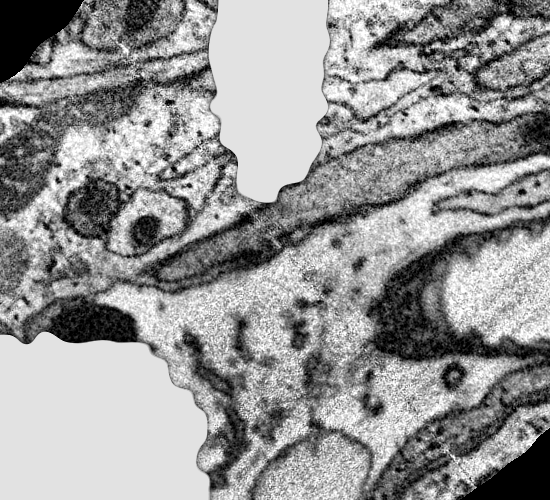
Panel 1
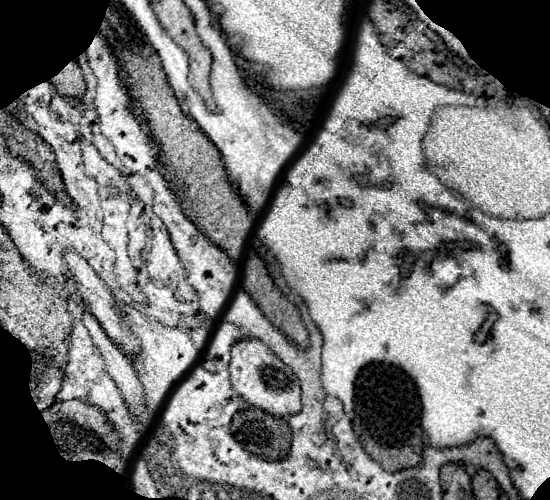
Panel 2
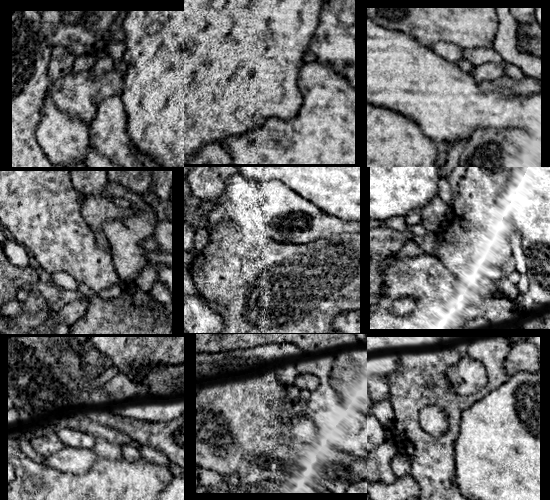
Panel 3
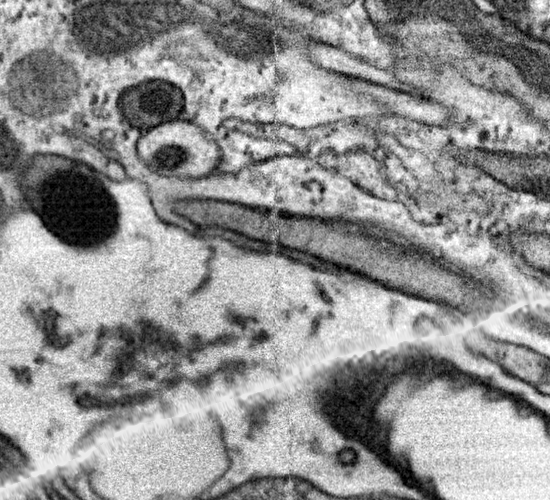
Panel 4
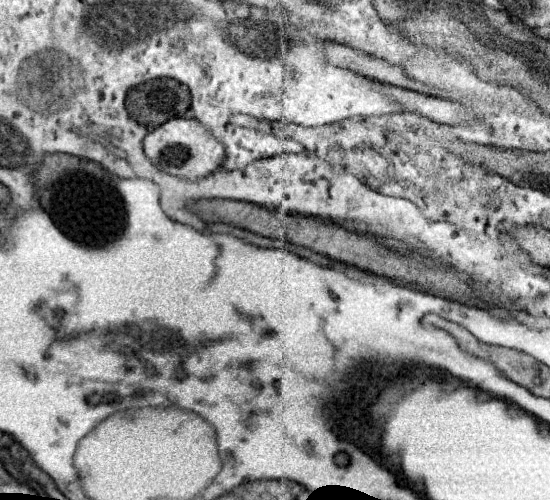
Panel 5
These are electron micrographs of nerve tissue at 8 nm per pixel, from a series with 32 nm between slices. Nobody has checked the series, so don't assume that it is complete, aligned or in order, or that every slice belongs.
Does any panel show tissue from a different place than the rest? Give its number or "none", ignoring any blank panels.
3

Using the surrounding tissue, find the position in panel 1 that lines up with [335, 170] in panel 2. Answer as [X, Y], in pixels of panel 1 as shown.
[330, 340]

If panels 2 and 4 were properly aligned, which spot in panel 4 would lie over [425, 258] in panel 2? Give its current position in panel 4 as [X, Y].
[135, 343]

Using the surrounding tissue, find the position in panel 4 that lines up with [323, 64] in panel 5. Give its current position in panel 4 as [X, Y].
[316, 66]

